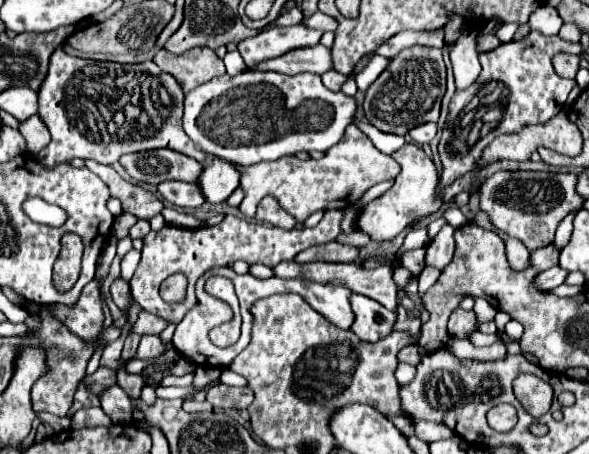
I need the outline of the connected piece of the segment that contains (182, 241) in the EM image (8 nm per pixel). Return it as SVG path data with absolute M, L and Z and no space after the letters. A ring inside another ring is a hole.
M331 209L325 211L319 225L313 229L279 229L279 227L265 227L261 223L249 223L247 219L237 219L233 215L227 215L219 225L203 227L203 229L181 229L173 225L165 225L161 231L151 231L143 237L143 251L141 261L135 269L135 275L131 279L131 293L133 299L149 313L155 313L171 323L179 323L185 313L195 305L195 281L213 265L231 265L233 261L241 259L245 263L263 263L267 267L275 267L281 261L293 259L299 251L335 241L335 237L341 233L341 221L343 211ZM181 271L187 277L187 291L185 299L179 303L167 303L159 295L161 283Z

